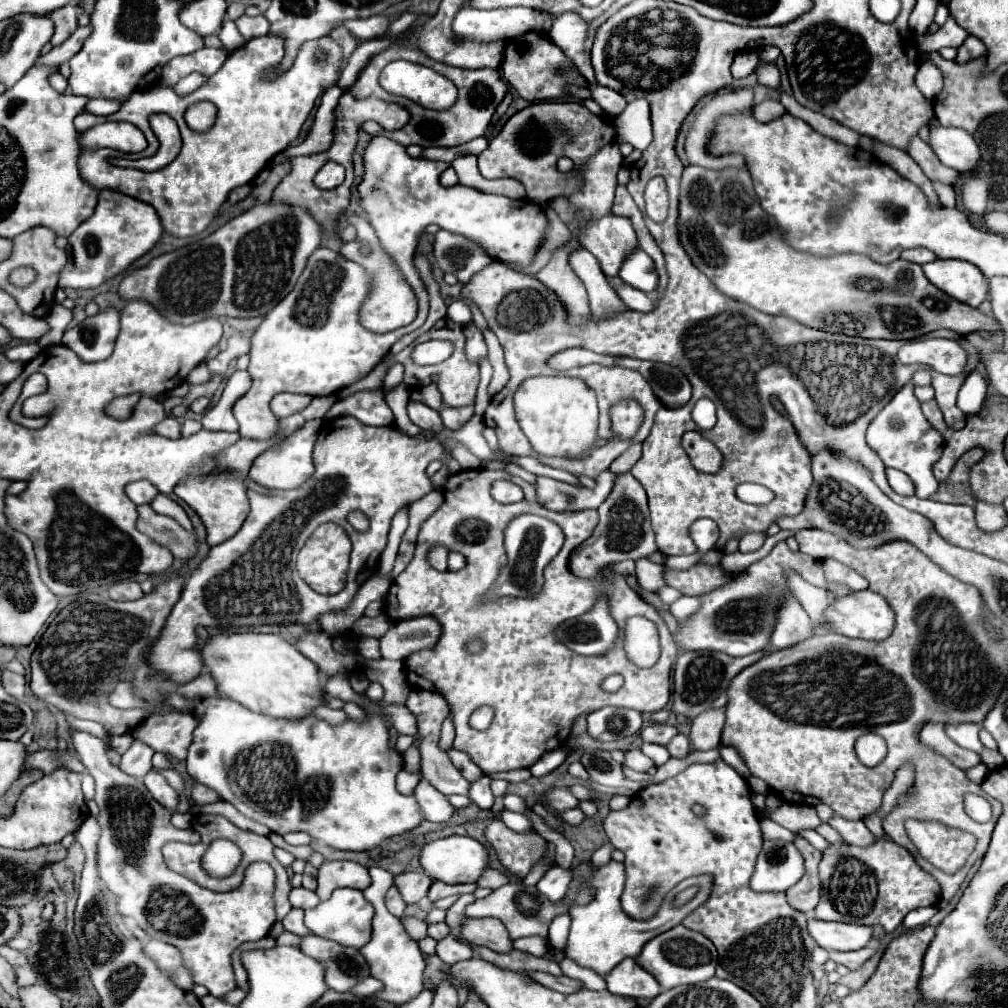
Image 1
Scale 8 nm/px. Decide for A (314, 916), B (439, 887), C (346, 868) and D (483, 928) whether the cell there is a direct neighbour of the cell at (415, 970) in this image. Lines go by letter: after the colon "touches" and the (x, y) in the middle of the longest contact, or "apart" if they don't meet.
A: touches (372, 918)
B: apart
C: touches (370, 879)
D: apart

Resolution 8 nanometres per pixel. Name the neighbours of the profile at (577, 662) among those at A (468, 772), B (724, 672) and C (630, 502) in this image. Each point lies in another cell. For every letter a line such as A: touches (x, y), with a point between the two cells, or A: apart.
A: touches (469, 758)
B: touches (671, 677)
C: touches (577, 545)

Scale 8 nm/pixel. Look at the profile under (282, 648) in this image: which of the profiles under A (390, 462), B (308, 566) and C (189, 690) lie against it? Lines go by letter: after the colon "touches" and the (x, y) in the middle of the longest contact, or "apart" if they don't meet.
A: touches (202, 656)
B: apart
C: touches (213, 678)

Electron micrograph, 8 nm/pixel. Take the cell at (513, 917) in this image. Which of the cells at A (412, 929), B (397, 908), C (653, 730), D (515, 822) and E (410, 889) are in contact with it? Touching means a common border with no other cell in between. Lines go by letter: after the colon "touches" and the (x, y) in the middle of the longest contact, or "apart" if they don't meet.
A: apart
B: apart
C: apart
D: apart
E: apart

